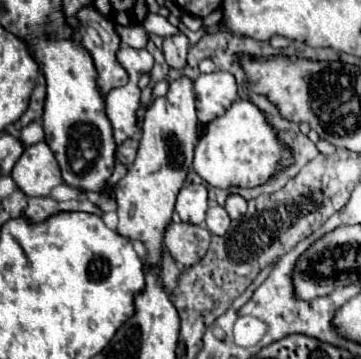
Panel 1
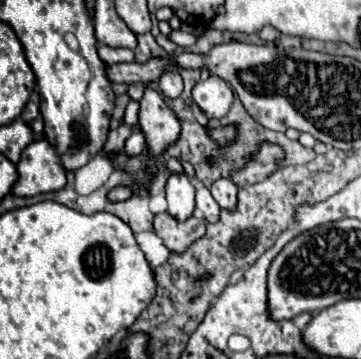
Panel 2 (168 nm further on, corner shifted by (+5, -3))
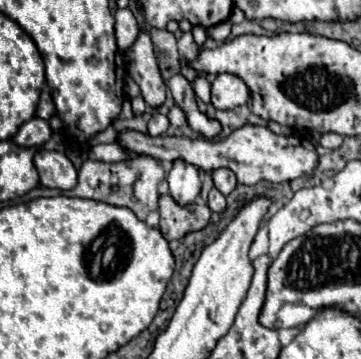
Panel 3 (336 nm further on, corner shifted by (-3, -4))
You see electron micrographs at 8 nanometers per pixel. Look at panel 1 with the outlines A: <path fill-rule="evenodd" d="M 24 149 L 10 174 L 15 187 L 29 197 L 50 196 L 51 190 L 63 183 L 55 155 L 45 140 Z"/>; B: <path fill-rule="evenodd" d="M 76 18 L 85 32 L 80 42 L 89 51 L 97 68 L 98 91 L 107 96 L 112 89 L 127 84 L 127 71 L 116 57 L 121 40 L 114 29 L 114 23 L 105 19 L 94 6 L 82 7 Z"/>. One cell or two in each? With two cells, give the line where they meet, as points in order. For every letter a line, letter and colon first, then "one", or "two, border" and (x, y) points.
A: one
B: one

